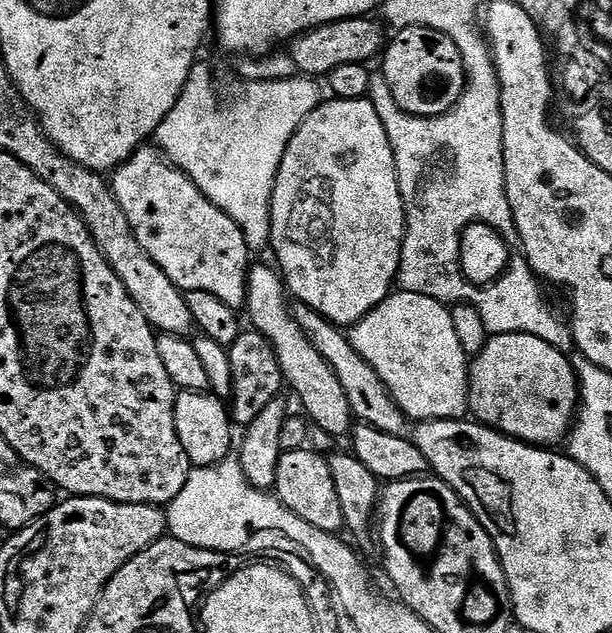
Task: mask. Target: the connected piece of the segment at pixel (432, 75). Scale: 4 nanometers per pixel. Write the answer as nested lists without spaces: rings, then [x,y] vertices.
[[[405,27],[396,30],[390,36],[385,50],[381,56],[383,63],[382,82],[393,89],[393,97],[401,110],[408,111],[410,115],[444,115],[463,95],[467,84],[467,74],[463,64],[463,55],[457,49],[454,39],[445,33],[437,33],[437,29],[424,27]]]

